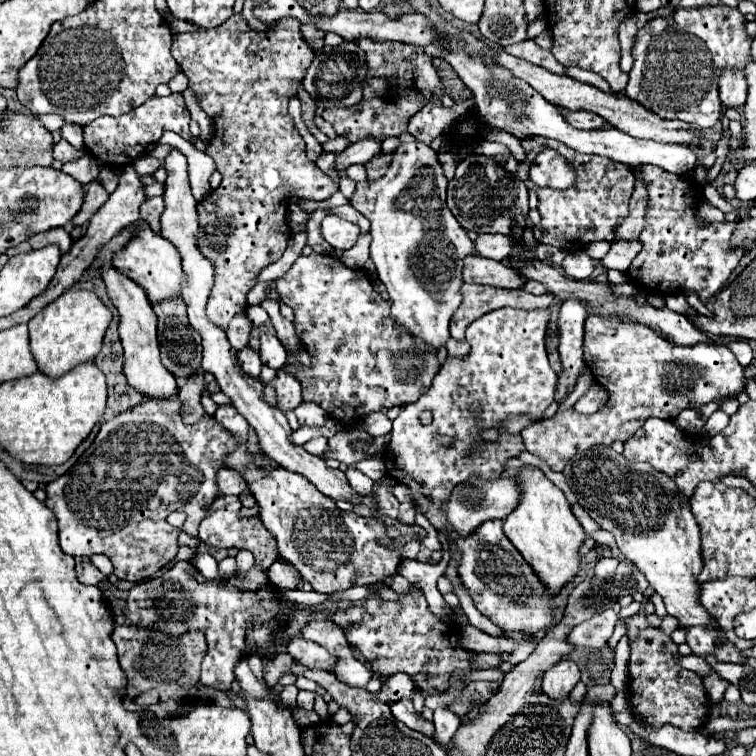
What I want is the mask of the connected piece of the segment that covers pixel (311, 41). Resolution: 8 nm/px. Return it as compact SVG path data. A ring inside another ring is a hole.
M302 23L302 37L306 39L306 43L312 47L312 51L322 51L324 47L324 31L320 31L316 25L312 23Z

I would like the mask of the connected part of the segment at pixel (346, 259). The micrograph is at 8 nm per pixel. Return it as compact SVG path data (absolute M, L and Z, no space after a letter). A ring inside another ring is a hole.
M370 233L360 235L358 237L358 243L350 251L344 251L342 253L340 261L346 263L352 269L362 269L364 263L368 261L368 257L370 257L370 241L372 241L372 235Z

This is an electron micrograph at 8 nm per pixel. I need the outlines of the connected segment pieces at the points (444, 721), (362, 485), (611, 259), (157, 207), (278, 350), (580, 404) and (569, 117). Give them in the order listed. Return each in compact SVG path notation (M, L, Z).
M438 707L434 711L434 741L442 747L446 747L450 743L450 739L454 737L456 729L460 727L460 719L454 717L452 711L444 709L444 707Z
M350 465L350 467L348 467L346 477L348 477L348 481L350 481L350 487L356 489L360 495L370 493L372 487L374 487L374 481L372 481L370 477L366 477L362 471L358 471L356 465Z
M636 237L636 239L618 239L612 243L608 255L602 259L604 267L606 269L618 269L622 273L626 273L634 261L634 257L642 251L642 241Z
M152 197L152 199L146 199L140 207L140 219L146 221L150 225L150 229L154 233L160 235L160 215L162 215L162 209L164 209L164 199L162 197Z
M270 333L260 335L260 359L264 365L268 365L272 369L284 367L288 355L286 355L286 351L276 335L270 335Z
M592 383L590 389L588 389L588 393L584 393L584 395L574 403L574 409L576 409L578 413L590 415L590 413L594 413L594 411L600 411L600 409L604 407L604 403L606 403L606 389L604 389L602 385L598 385L598 383Z
M562 109L562 111L564 111L566 121L568 121L572 127L576 127L576 129L592 131L592 129L600 129L600 127L604 127L604 119L598 117L598 115L588 113L588 111L576 111L576 113L566 111L566 109Z

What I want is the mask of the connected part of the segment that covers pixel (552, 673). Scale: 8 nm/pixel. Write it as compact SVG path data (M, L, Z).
M562 659L562 663L556 663L550 671L546 671L542 681L542 693L548 695L550 699L564 701L568 699L570 691L576 687L578 681L580 681L578 665Z

